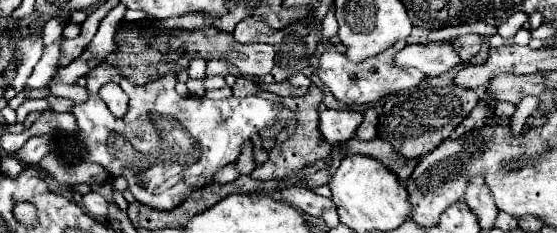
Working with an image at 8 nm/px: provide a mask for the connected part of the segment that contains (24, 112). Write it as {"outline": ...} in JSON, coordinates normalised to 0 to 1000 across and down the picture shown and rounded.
{"outline":[[[52,425],[52,433],[45,433],[45,442],[31,468],[31,528],[41,528],[45,502],[48,502],[56,476],[92,476],[92,451],[88,451],[88,433],[81,433],[81,425]]]}

